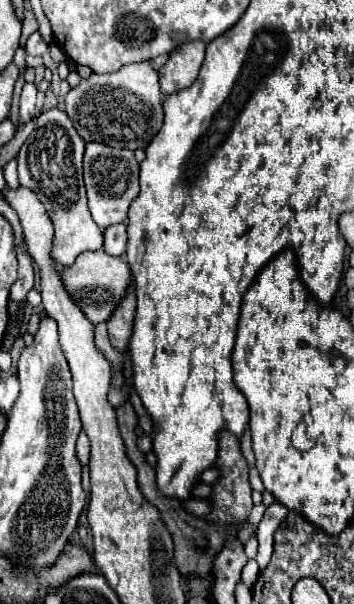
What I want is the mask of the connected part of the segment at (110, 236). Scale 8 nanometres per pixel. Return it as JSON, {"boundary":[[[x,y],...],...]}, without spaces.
{"boundary":[[[117,223],[105,229],[105,251],[121,257],[127,249],[127,225]]]}

